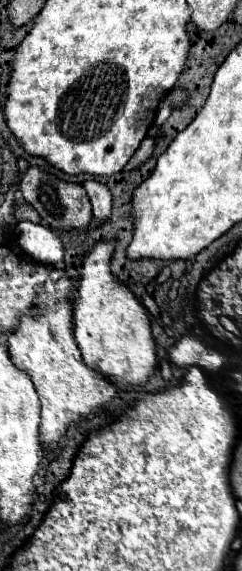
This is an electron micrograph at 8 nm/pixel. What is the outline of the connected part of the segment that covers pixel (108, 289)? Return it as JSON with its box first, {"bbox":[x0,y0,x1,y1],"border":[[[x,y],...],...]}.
{"bbox":[74,239,156,389],"border":[[[100,239],[86,253],[78,299],[74,303],[74,333],[86,365],[104,373],[120,389],[144,385],[156,367],[156,343],[146,307],[132,289],[112,273],[112,253],[116,239]]]}

